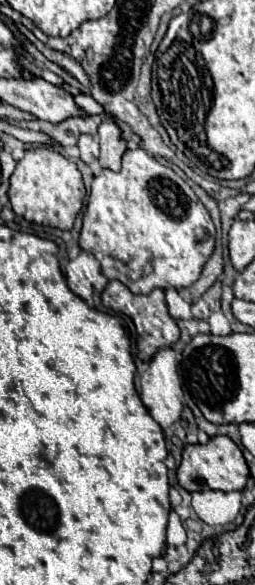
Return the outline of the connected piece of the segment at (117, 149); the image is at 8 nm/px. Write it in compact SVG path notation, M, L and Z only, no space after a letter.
M103 122L97 132L97 140L101 144L99 164L109 170L121 170L121 158L127 150L127 144L121 136L121 128L115 122Z

